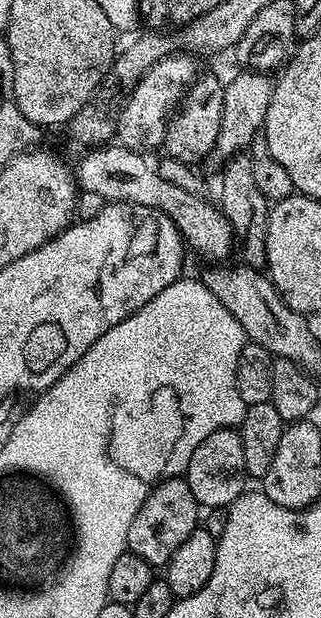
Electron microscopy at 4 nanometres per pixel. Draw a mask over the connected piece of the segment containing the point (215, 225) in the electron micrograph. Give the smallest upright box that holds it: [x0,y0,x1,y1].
[75,142,234,262]

